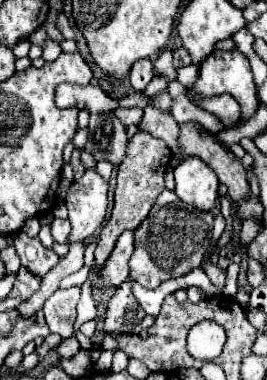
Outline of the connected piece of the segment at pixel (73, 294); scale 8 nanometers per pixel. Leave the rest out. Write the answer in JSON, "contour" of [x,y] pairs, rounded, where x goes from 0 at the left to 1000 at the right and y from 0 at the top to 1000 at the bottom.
{"contour":[[[251,758],[251,763],[213,763],[199,768],[169,805],[161,805],[161,821],[169,821],[169,842],[176,842],[176,858],[191,874],[221,879],[228,889],[258,889],[281,879],[281,837],[288,837],[288,789],[296,789],[296,774],[303,774],[303,758]]]}

